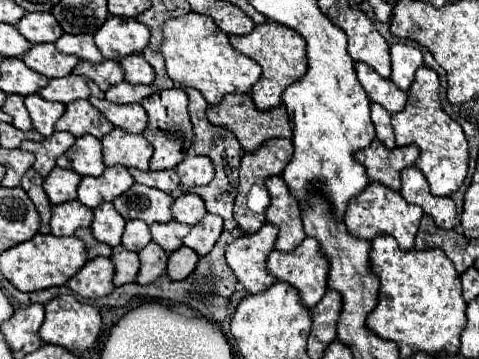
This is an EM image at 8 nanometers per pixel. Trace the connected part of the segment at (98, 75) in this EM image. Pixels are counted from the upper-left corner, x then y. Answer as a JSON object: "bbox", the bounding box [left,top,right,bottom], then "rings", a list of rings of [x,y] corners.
{"bbox":[72,60,124,92],"rings":[[[104,60],[104,62],[100,62],[100,64],[78,62],[72,72],[90,78],[92,82],[96,82],[96,86],[98,86],[102,92],[106,92],[108,88],[112,88],[114,84],[118,84],[118,82],[124,80],[124,70],[122,70],[120,62],[114,62],[114,60]]]}

